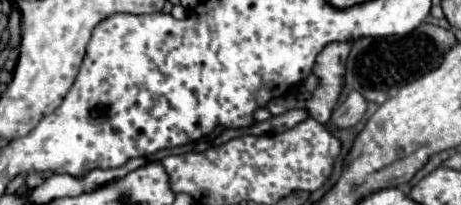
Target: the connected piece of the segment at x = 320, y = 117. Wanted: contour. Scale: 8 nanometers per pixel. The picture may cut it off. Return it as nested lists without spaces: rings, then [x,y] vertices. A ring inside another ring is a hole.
[[[334,41],[334,43],[330,43],[330,45],[326,45],[326,47],[322,49],[322,53],[316,57],[316,63],[314,63],[314,69],[312,69],[312,73],[318,77],[318,87],[314,89],[312,97],[308,97],[308,99],[298,99],[298,97],[292,97],[292,95],[290,95],[290,97],[276,97],[274,101],[270,101],[270,103],[266,105],[266,109],[268,109],[274,117],[276,117],[276,115],[284,115],[286,111],[292,111],[292,109],[304,109],[304,111],[308,111],[308,115],[310,115],[312,119],[316,119],[318,123],[326,123],[328,117],[330,117],[330,113],[332,113],[332,109],[334,109],[336,103],[338,103],[338,97],[340,97],[342,87],[344,87],[346,59],[348,59],[348,53],[350,53],[352,45],[354,45],[354,41]]]

